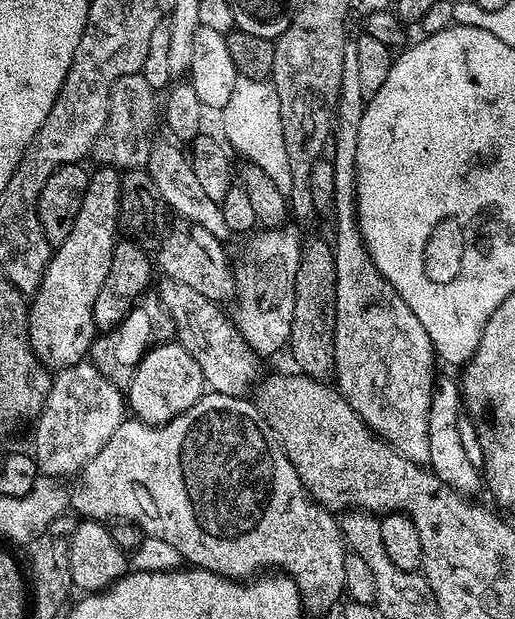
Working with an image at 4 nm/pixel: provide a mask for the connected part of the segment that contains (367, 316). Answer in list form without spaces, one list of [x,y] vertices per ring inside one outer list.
[[[348,44],[341,71],[341,91],[339,102],[335,108],[333,126],[333,144],[329,149],[329,160],[333,167],[335,203],[335,237],[333,236],[333,252],[337,267],[337,315],[335,316],[335,371],[334,384],[339,394],[346,399],[349,407],[361,415],[361,419],[375,432],[377,437],[387,441],[405,459],[429,462],[429,403],[437,384],[437,358],[435,345],[429,339],[425,327],[409,311],[409,303],[401,299],[399,292],[391,286],[389,279],[377,271],[369,251],[365,247],[365,239],[359,230],[359,220],[355,214],[357,199],[357,131],[361,127],[361,115],[367,106],[367,98],[361,91],[361,79],[358,74],[357,47]]]

